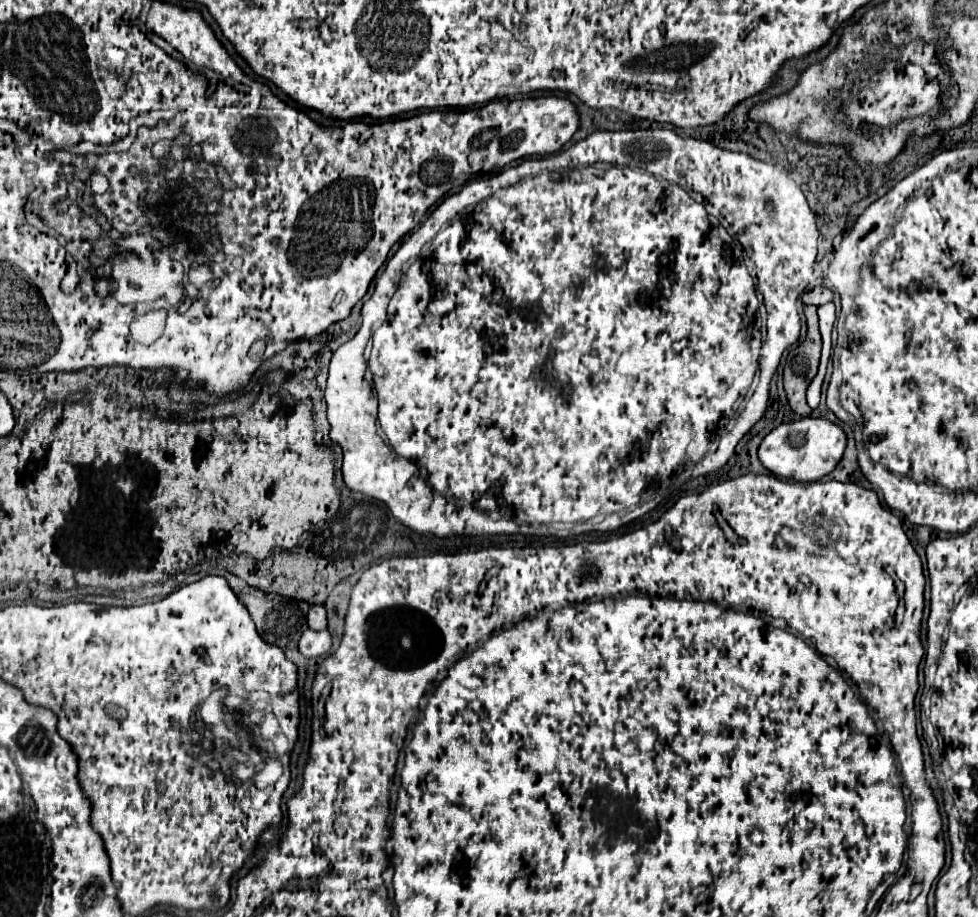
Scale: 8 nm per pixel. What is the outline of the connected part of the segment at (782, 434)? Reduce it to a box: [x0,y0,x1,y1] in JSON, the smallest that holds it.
[760,418,846,482]

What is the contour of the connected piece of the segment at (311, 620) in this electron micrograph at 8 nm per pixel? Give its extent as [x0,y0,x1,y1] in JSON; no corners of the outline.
[308,604,328,630]

